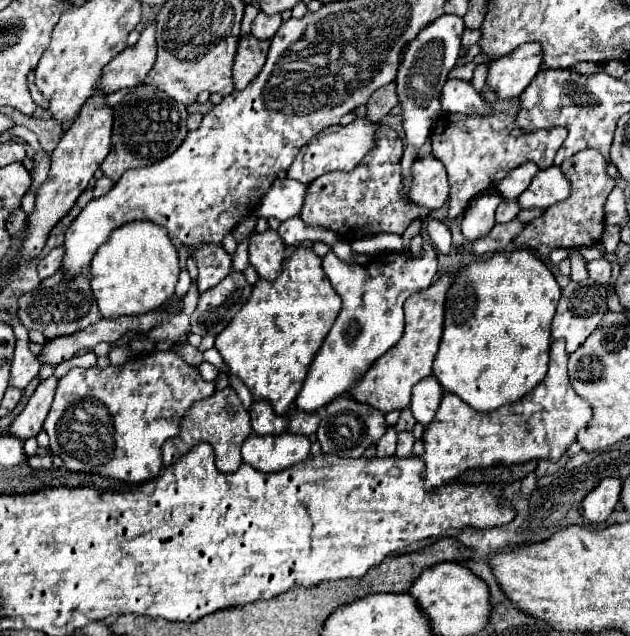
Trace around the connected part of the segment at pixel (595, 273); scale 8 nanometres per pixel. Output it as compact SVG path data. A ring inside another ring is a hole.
M598 259L598 261L590 261L588 263L588 275L592 281L596 281L598 285L606 285L610 281L610 263L606 259Z

